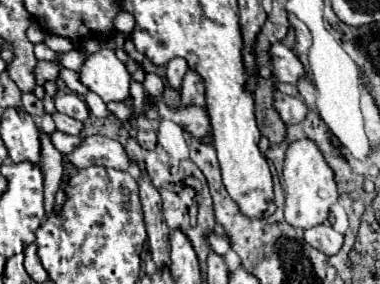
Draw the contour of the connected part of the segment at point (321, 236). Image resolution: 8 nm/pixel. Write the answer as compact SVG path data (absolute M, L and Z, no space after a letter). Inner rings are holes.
M320 223L320 225L316 225L316 227L306 229L306 231L304 231L304 239L306 239L306 243L310 243L312 247L316 247L316 249L320 249L322 253L328 253L328 255L338 253L338 249L342 247L342 235L336 233L330 223Z

